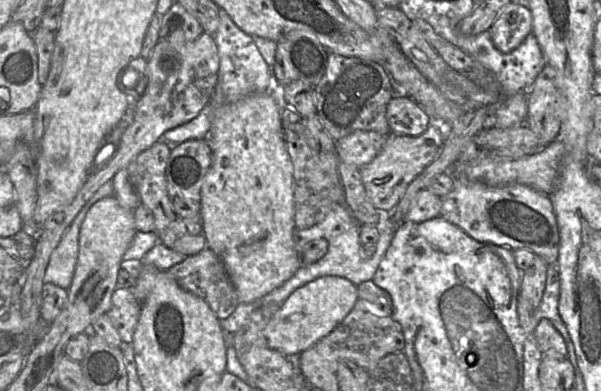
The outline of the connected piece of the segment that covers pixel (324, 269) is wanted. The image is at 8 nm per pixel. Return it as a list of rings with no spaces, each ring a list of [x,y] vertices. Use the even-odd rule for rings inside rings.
[[[333,203],[330,211],[325,218],[318,224],[303,230],[295,229],[294,244],[299,256],[304,251],[307,243],[318,238],[325,238],[328,241],[327,253],[317,262],[310,265],[300,265],[296,273],[281,286],[268,293],[264,297],[255,300],[251,303],[239,303],[236,309],[230,316],[225,319],[219,319],[219,324],[222,329],[222,336],[224,339],[224,331],[230,333],[237,332],[248,320],[254,310],[268,304],[282,305],[282,303],[299,287],[311,282],[322,276],[339,276],[343,277],[355,286],[362,282],[372,280],[374,274],[385,255],[393,238],[396,224],[392,222],[389,213],[381,213],[381,218],[376,227],[380,232],[380,238],[376,243],[376,251],[369,259],[364,259],[360,255],[361,241],[359,238],[360,224],[353,217],[351,212],[344,203]]]

